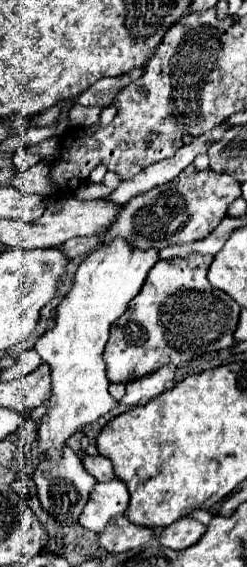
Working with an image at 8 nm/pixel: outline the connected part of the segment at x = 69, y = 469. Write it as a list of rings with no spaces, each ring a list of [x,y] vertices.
[[[69,447],[65,451],[63,463],[43,463],[43,467],[37,465],[33,479],[35,479],[35,485],[37,485],[37,497],[41,501],[41,507],[61,525],[79,523],[79,515],[83,513],[83,507],[89,501],[91,489],[97,483],[97,479],[83,469],[81,459]]]

